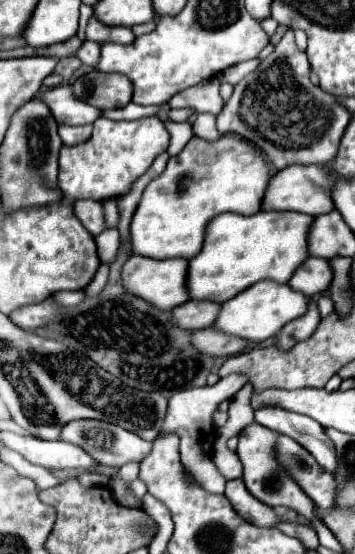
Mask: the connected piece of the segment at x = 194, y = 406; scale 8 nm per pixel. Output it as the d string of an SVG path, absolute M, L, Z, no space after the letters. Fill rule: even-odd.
M229 375L225 379L219 379L213 387L195 387L195 389L185 389L177 391L169 399L169 409L165 415L165 423L161 427L159 435L179 435L179 453L181 453L181 463L185 469L193 475L197 483L201 483L209 493L223 493L227 479L217 471L215 463L211 461L211 447L215 443L215 427L213 427L213 413L217 411L219 403L225 399L231 399L247 379L243 375Z

